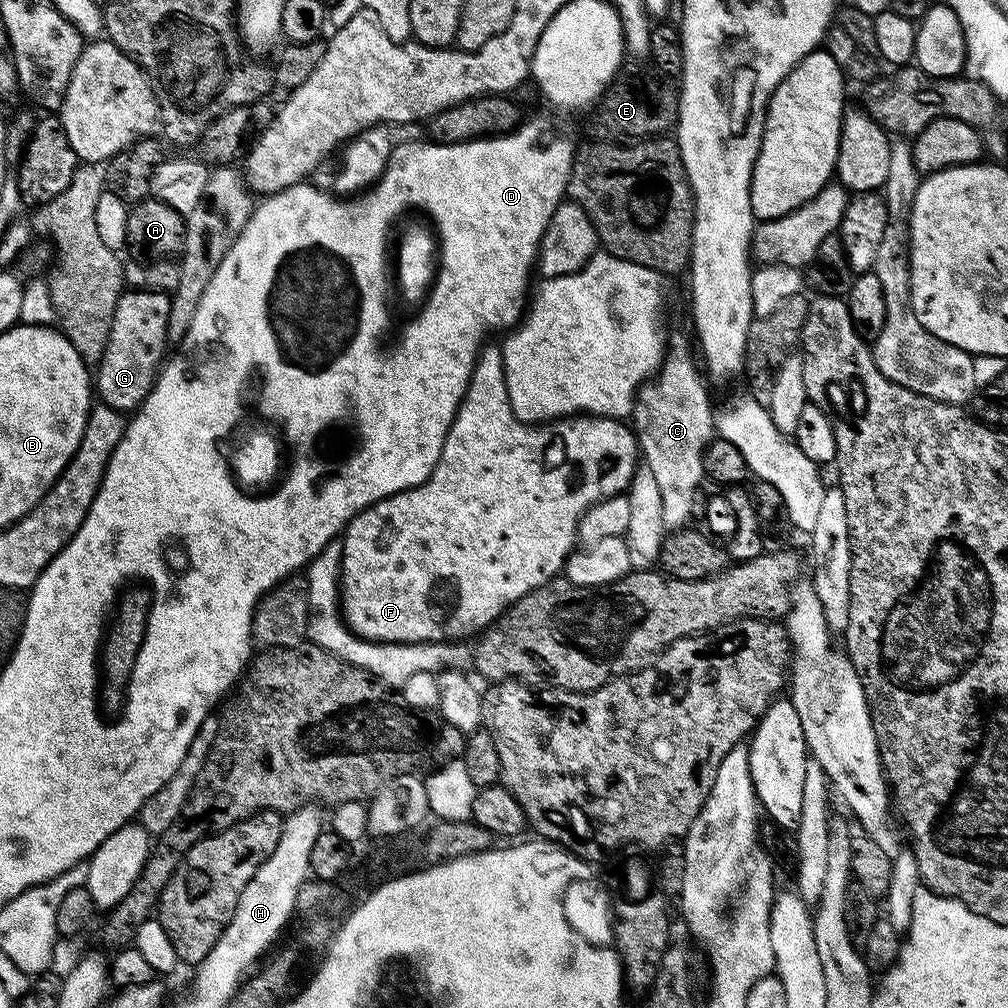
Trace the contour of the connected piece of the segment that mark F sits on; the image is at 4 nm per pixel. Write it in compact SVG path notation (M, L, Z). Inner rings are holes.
M492 342L485 343L480 349L480 354L476 358L476 364L472 367L472 377L466 386L466 394L462 398L462 402L456 411L454 422L450 426L450 430L446 434L446 442L442 446L442 454L438 458L438 462L434 466L434 470L430 474L430 478L426 478L426 482L422 482L416 488L408 488L405 492L394 494L390 498L380 500L377 504L371 504L366 510L362 510L350 523L342 533L344 545L342 546L342 566L340 567L340 610L342 619L348 625L355 636L361 636L364 640L370 640L378 644L431 644L433 642L460 642L464 636L475 637L477 634L484 632L490 624L492 624L514 601L520 600L530 590L534 590L538 586L542 586L547 580L555 580L563 573L564 563L568 561L568 557L572 555L577 547L576 527L578 522L586 514L586 510L590 510L600 500L607 500L609 496L618 496L627 493L632 479L636 473L638 465L641 463L640 446L636 443L635 431L624 420L611 420L605 416L590 416L587 414L577 414L567 418L561 418L543 424L524 424L514 414L514 410L510 406L510 394L506 390L506 378L504 377L504 354L499 347L496 348Z

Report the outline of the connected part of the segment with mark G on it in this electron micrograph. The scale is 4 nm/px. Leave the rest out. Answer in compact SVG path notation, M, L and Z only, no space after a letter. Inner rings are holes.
M150 288L121 292L118 306L114 306L114 322L110 322L106 350L94 372L94 392L100 395L97 396L99 403L132 414L148 397L170 348L168 323L171 301L169 293Z

